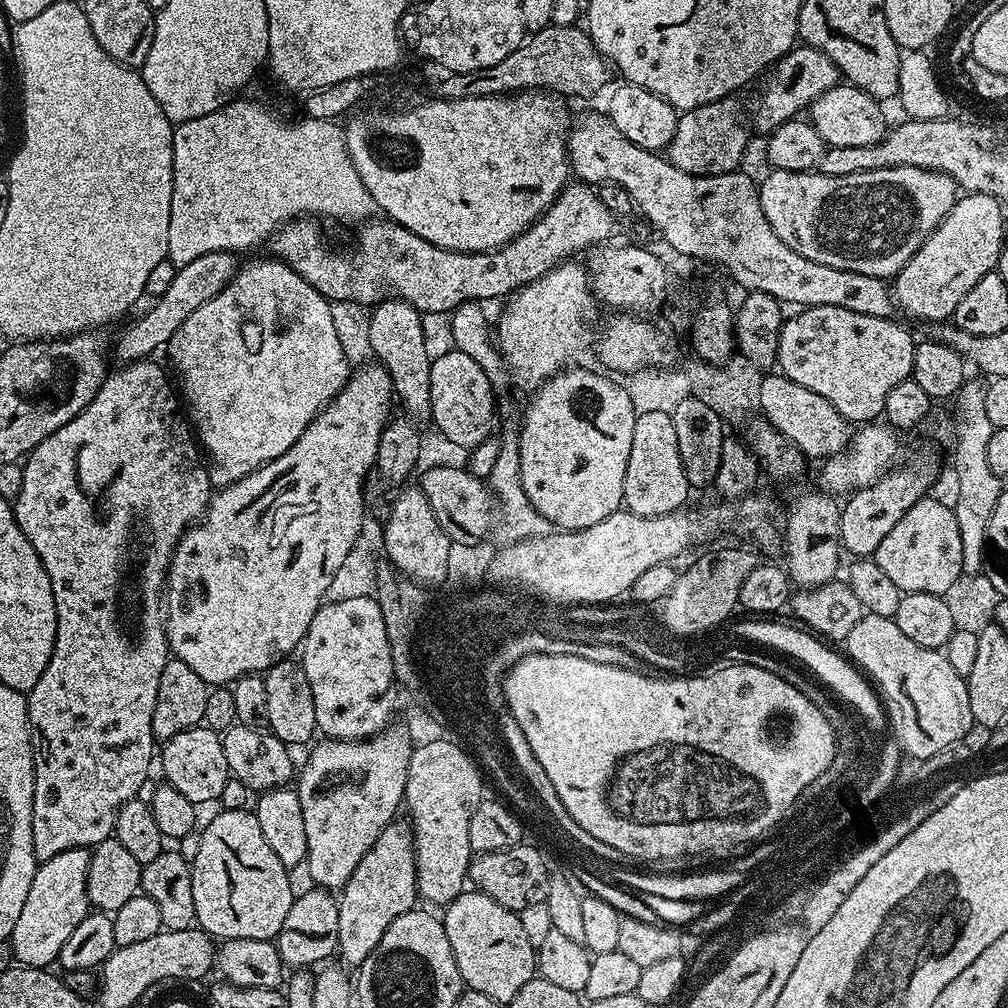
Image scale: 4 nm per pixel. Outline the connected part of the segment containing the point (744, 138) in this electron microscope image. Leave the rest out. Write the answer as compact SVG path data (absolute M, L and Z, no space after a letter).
M731 96L679 113L676 133L666 149L668 161L686 174L698 176L717 176L735 171L741 165L739 163L748 144L748 128L745 119L744 122L742 120L742 108L736 99Z

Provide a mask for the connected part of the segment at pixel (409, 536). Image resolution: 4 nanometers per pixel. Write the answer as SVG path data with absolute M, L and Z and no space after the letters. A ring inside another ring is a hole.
M419 486L401 487L393 496L396 497L393 498L392 509L388 512L389 520L384 524L384 548L388 551L387 559L395 571L409 581L415 581L420 586L443 585L447 578L447 562L452 539L448 537L446 530L442 530L442 526L438 526L438 518L434 518L434 510L430 510L430 502Z

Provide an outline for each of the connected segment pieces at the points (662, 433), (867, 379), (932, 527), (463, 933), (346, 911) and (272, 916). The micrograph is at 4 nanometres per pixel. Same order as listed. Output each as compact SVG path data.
M651 411L637 415L634 442L630 445L630 462L626 462L623 507L639 516L655 518L681 511L688 500L690 485L682 470L682 454L678 454L678 434L674 431L672 413Z
M814 306L800 308L797 316L781 323L776 338L775 363L780 363L779 371L789 376L798 386L814 390L838 410L849 422L872 422L883 413L886 394L898 386L898 382L912 375L914 350L917 341L892 318L874 318L870 314L854 314L854 310L842 310L842 306Z
M925 498L910 506L910 510L898 518L894 530L878 542L874 559L904 594L929 592L939 596L950 590L950 586L962 575L963 552L958 518L948 504L932 499Z
M465 890L443 909L442 919L446 938L450 938L450 950L454 950L454 962L458 962L458 970L471 991L486 994L504 1006L510 998L514 998L514 994L518 994L518 990L522 990L522 986L526 986L526 982L537 975L536 949L530 938L526 938L519 915L502 906L502 902L479 890Z
M407 823L385 824L383 830L376 834L374 846L366 850L350 878L344 881L343 889L338 896L338 956L345 960L343 963L349 969L359 969L360 963L371 954L374 946L382 942L382 934L386 934L390 922L394 922L394 918L402 918L402 914L413 911L417 904L416 851L412 841L412 829Z
M220 810L217 813L205 828L203 825L198 858L191 863L196 924L220 942L234 938L272 940L282 930L282 922L286 922L286 914L290 914L294 899L289 869L284 868L274 855L274 850L270 850L270 845L262 835L262 826L258 826L255 811Z

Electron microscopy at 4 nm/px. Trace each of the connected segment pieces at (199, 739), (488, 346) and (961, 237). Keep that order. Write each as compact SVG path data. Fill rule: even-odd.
M197 726L190 730L182 730L182 734L174 734L174 738L163 741L164 753L159 753L158 768L164 771L163 779L174 790L178 790L190 802L203 806L219 801L222 786L230 779L226 754L222 750L221 733L207 726Z
M465 302L461 304L460 307L457 308L455 312L451 313L450 320L452 320L452 340L454 343L456 343L453 345L454 345L455 351L461 352L462 354L470 354L470 358L474 358L474 362L478 362L478 366L482 366L482 374L486 374L486 378L490 378L490 386L492 387L493 394L496 396L496 410L497 410L497 413L500 419L499 424L498 424L498 439L500 442L500 453L498 454L498 462L494 462L494 470L490 470L490 474L486 477L486 483L488 487L491 488L493 497L495 497L495 499L499 501L499 503L500 503L500 500L502 503L504 503L504 536L505 537L503 539L508 542L527 542L527 541L530 541L535 536L549 535L549 533L553 531L554 525L552 525L552 523L549 520L544 518L542 514L538 514L538 510L534 510L534 506L530 502L530 498L526 498L526 490L522 490L522 474L520 473L520 425L522 423L522 416L521 416L521 413L518 411L518 408L516 412L515 394L517 395L517 393L514 391L514 381L512 379L512 371L508 369L508 363L504 361L504 355L498 351L494 343L494 332L493 332L493 329L490 327L490 320L488 324L487 314L484 313L483 310L480 308L483 308L483 307L481 307L479 303Z
M969 192L957 199L944 221L926 238L924 245L906 262L904 269L894 278L894 300L904 312L909 312L916 320L944 322L952 317L958 302L970 294L970 286L978 282L987 272L997 271L1000 263L1000 251L1006 246L1004 240L1004 212L1001 201L990 194Z

